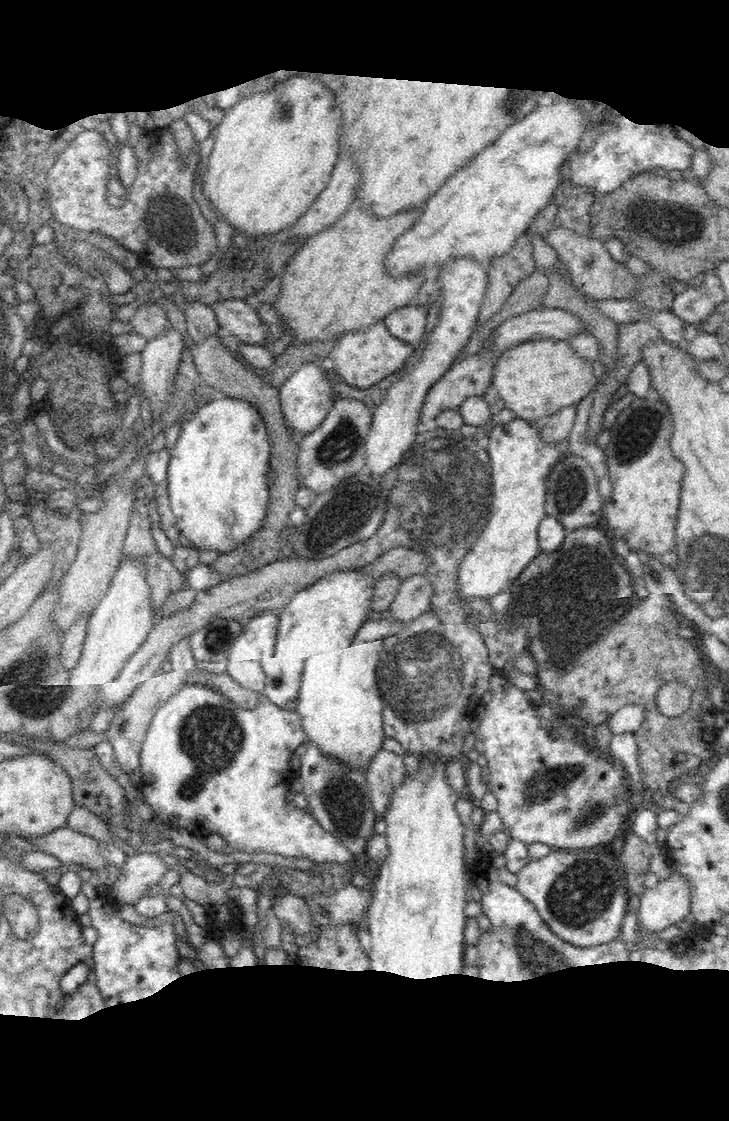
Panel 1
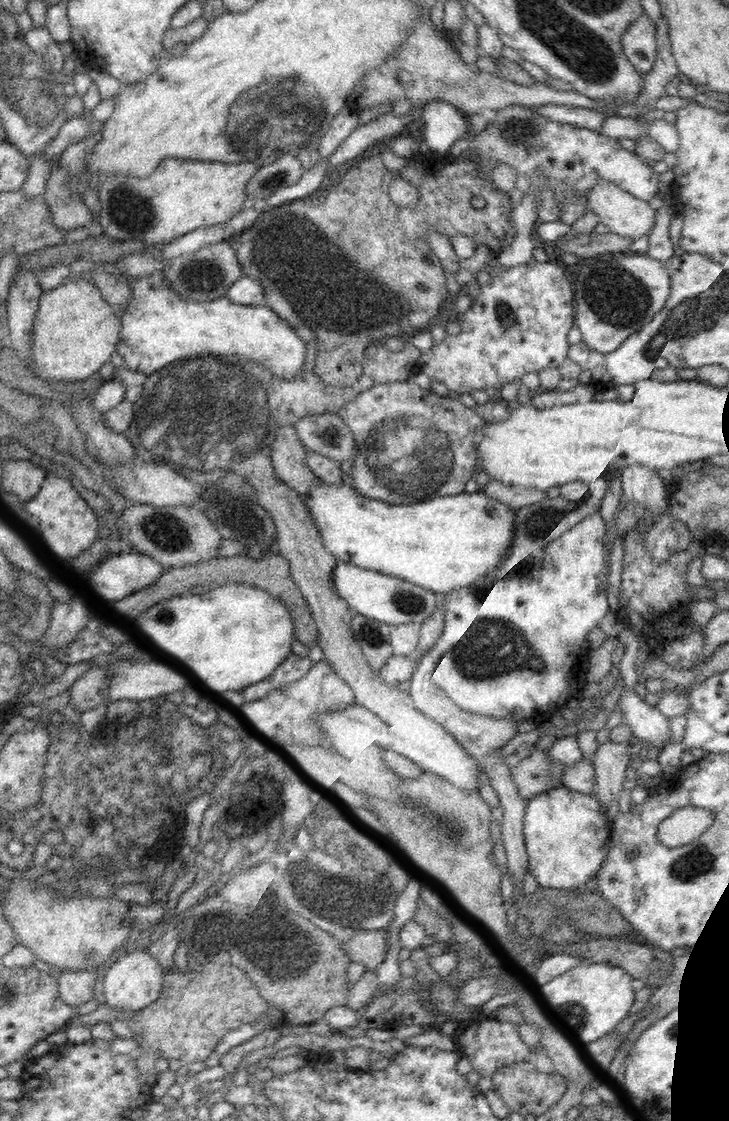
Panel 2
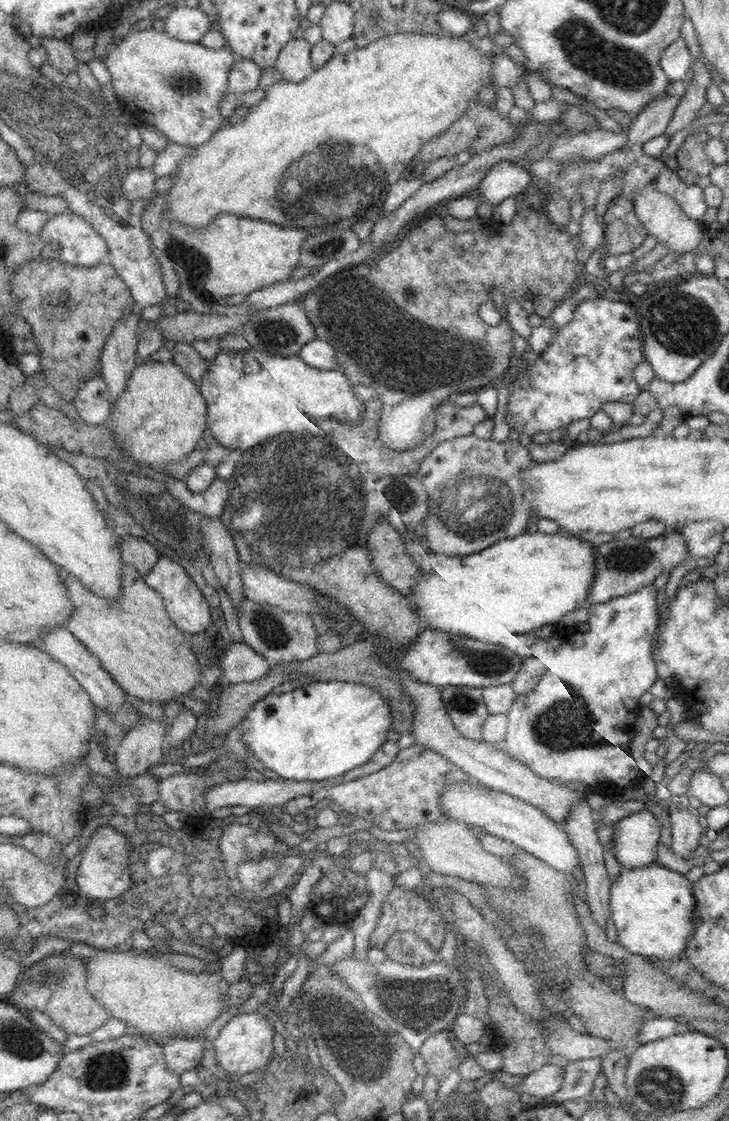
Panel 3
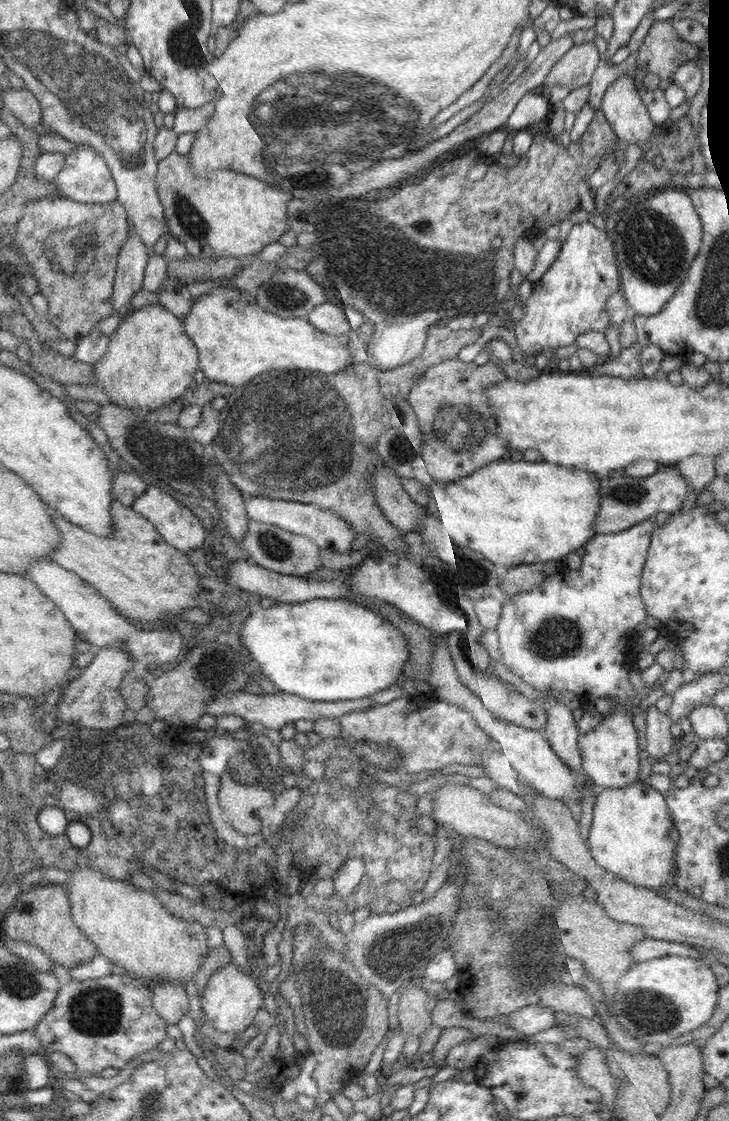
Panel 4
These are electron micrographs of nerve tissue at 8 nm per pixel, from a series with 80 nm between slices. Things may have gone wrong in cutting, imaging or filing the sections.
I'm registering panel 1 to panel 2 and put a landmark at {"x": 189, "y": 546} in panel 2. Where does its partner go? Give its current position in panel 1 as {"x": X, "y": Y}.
{"x": 314, "y": 471}

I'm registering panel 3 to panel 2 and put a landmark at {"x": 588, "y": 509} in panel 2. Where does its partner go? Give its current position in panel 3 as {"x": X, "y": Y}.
{"x": 642, "y": 575}

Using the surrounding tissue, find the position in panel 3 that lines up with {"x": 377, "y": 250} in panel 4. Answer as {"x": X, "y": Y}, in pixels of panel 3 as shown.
{"x": 378, "y": 319}

